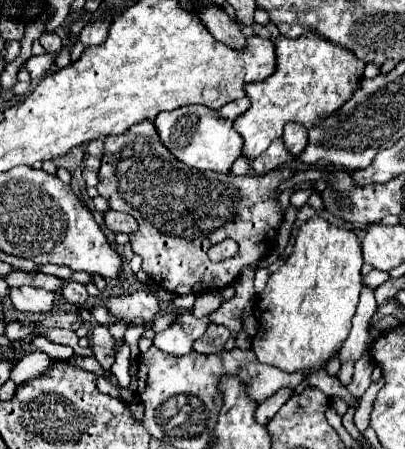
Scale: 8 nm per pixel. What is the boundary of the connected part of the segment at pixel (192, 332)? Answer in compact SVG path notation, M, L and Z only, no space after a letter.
M186 311L186 313L182 313L180 321L174 323L170 329L156 333L154 345L174 357L192 353L194 341L204 335L206 327L208 327L208 317L196 319L190 311Z

